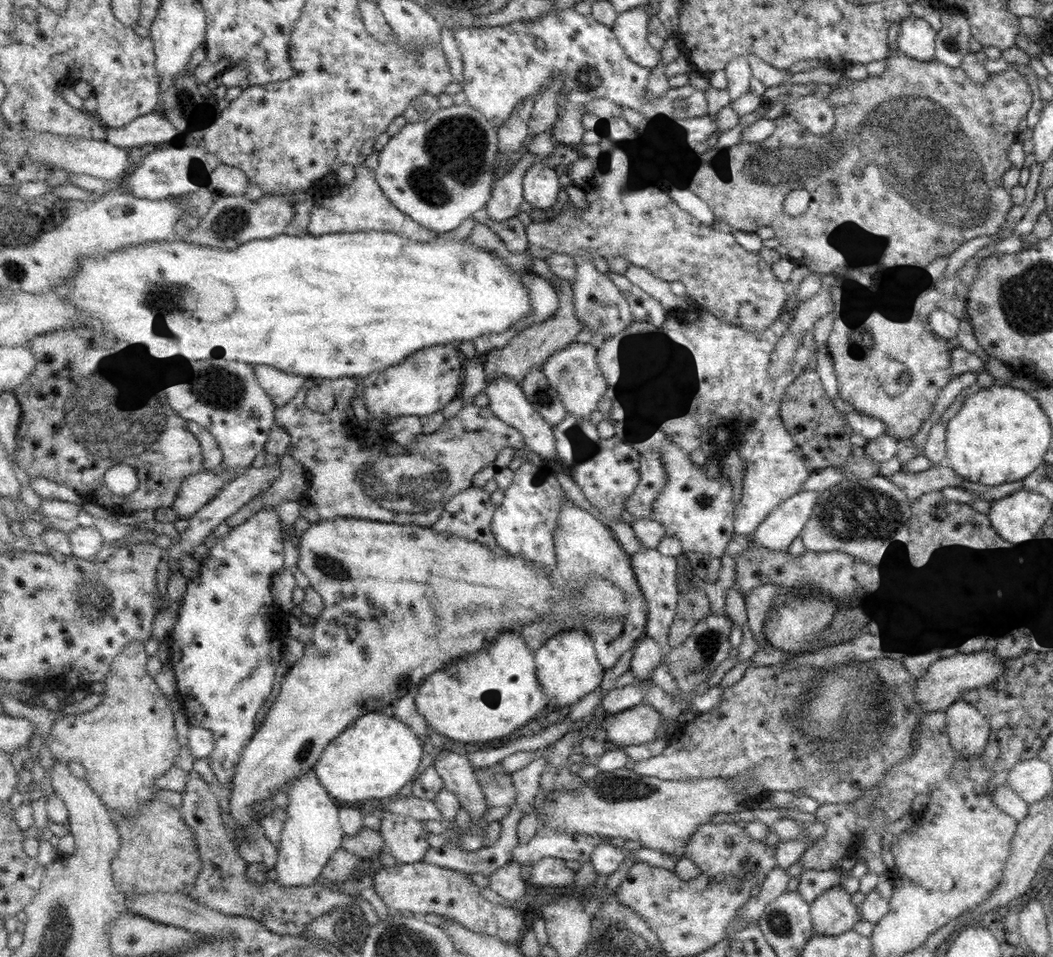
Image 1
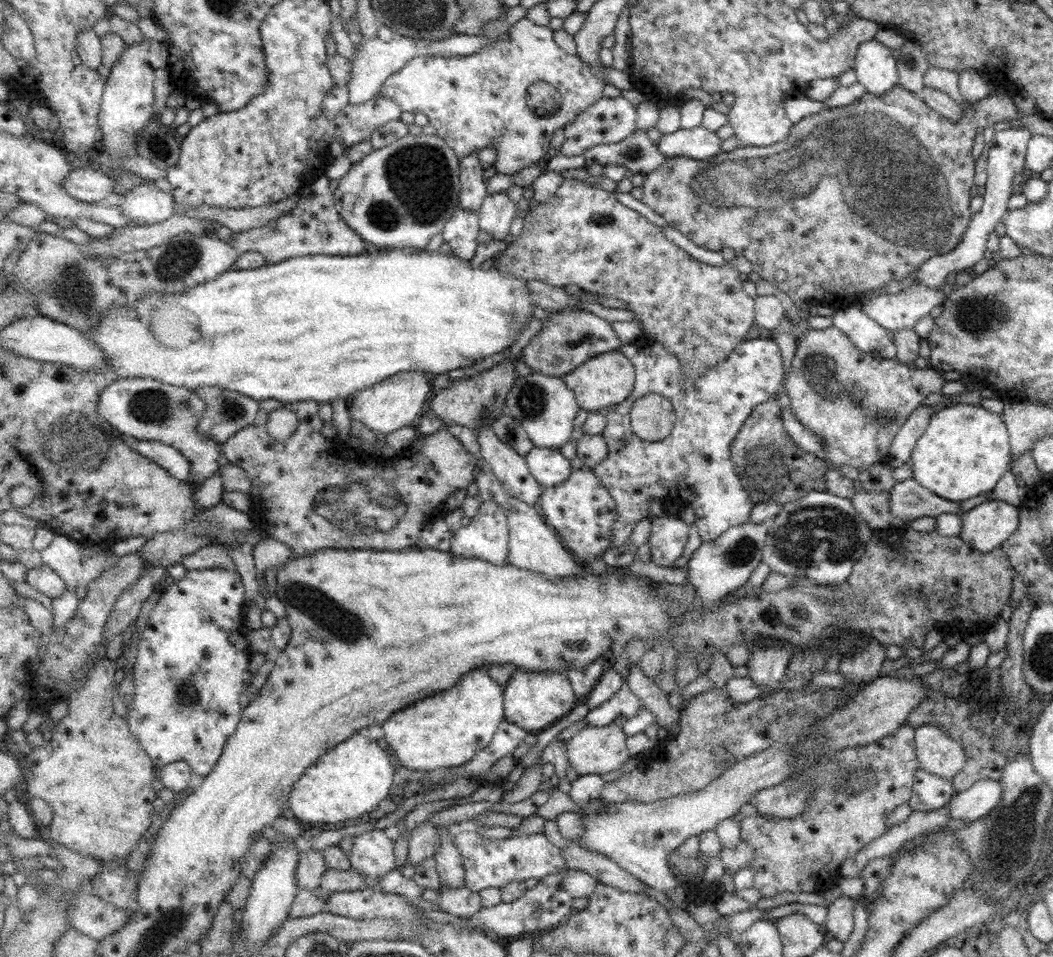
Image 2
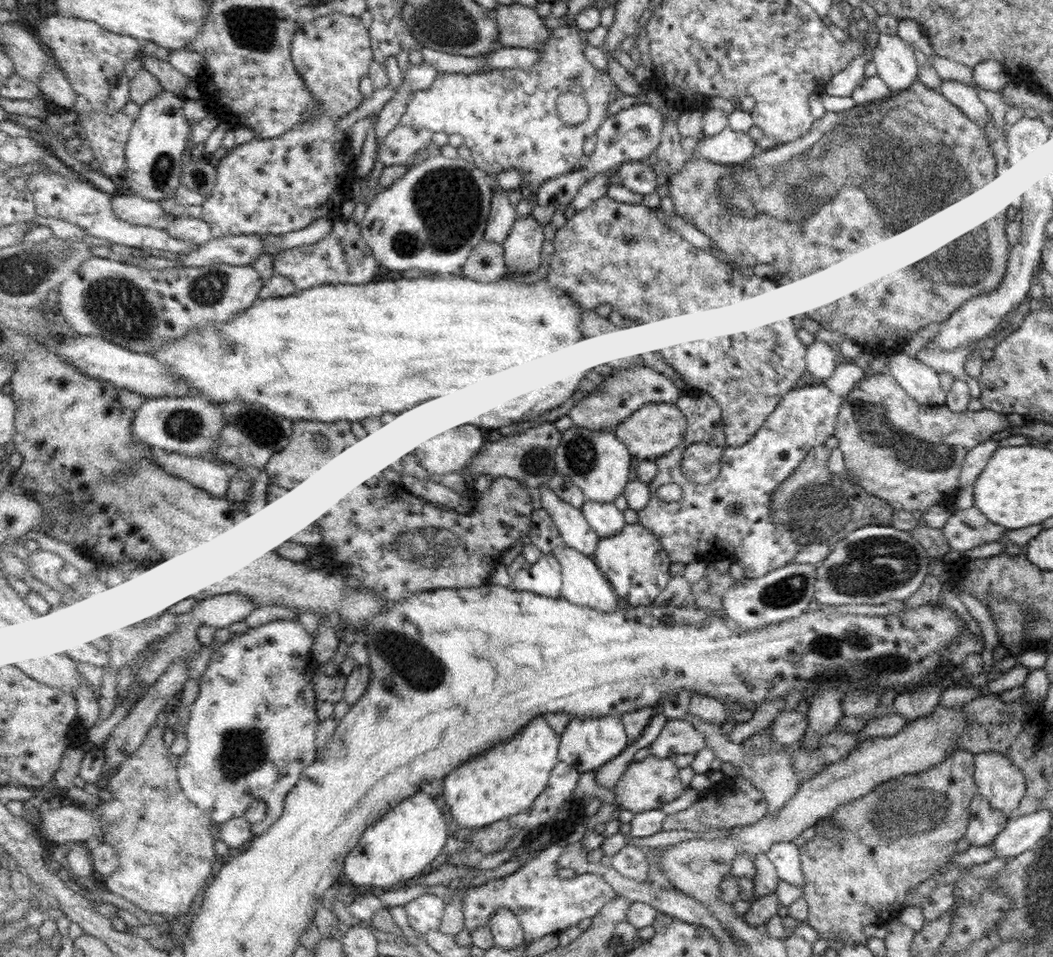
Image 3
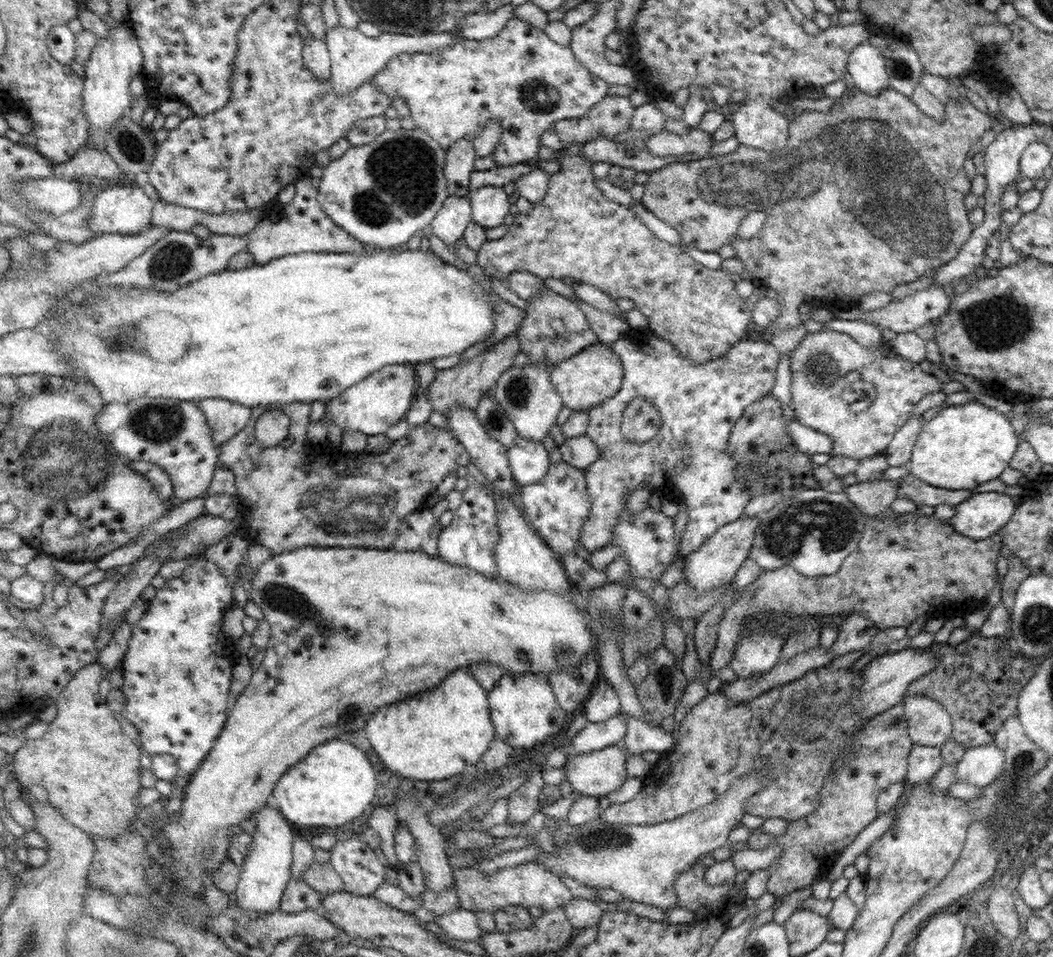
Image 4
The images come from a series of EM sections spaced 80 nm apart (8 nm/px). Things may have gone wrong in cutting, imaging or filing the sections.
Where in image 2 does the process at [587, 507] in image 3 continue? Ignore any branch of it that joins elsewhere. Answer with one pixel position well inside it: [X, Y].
[550, 467]

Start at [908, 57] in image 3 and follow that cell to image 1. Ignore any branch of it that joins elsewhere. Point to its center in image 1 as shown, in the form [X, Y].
[915, 37]

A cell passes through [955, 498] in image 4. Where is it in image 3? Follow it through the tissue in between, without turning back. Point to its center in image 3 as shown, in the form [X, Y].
[968, 529]

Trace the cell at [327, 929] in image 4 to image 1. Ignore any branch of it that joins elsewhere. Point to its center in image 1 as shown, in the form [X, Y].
[224, 886]

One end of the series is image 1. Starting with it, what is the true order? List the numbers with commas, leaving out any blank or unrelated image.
1, 4, 2, 3

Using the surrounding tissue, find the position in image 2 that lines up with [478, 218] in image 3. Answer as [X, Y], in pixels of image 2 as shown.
[452, 195]

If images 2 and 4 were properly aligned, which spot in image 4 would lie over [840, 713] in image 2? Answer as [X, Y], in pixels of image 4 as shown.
[832, 701]

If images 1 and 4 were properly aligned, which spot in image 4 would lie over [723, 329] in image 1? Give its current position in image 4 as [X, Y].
[677, 349]

